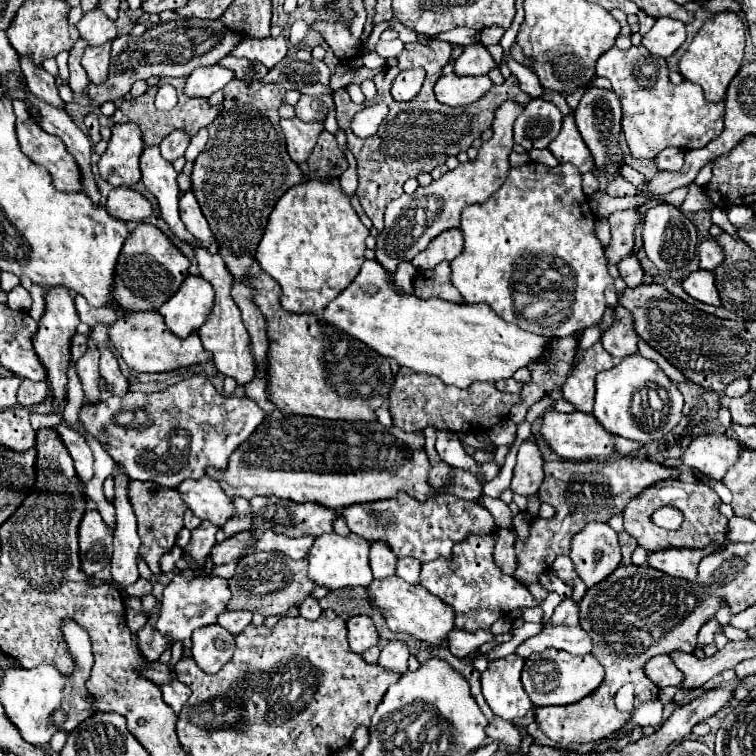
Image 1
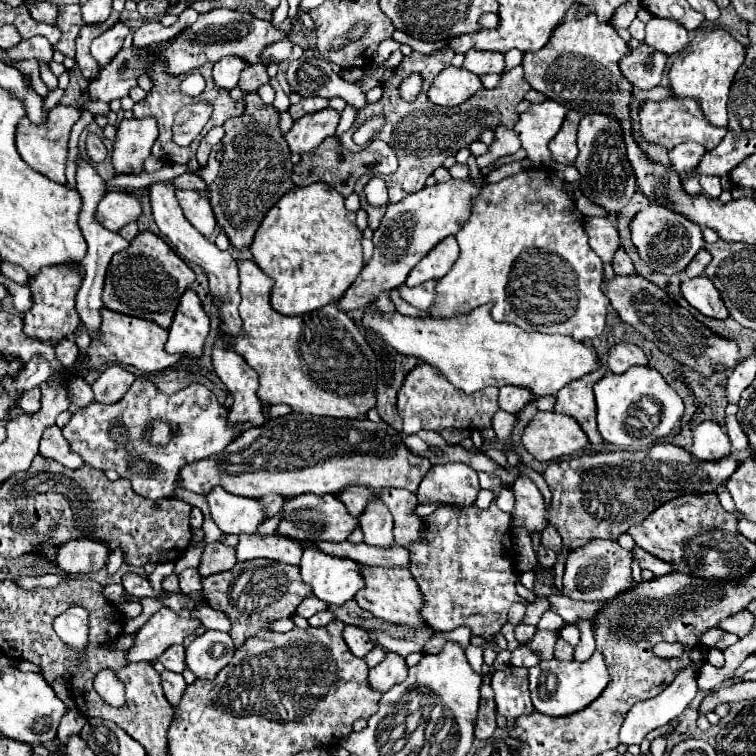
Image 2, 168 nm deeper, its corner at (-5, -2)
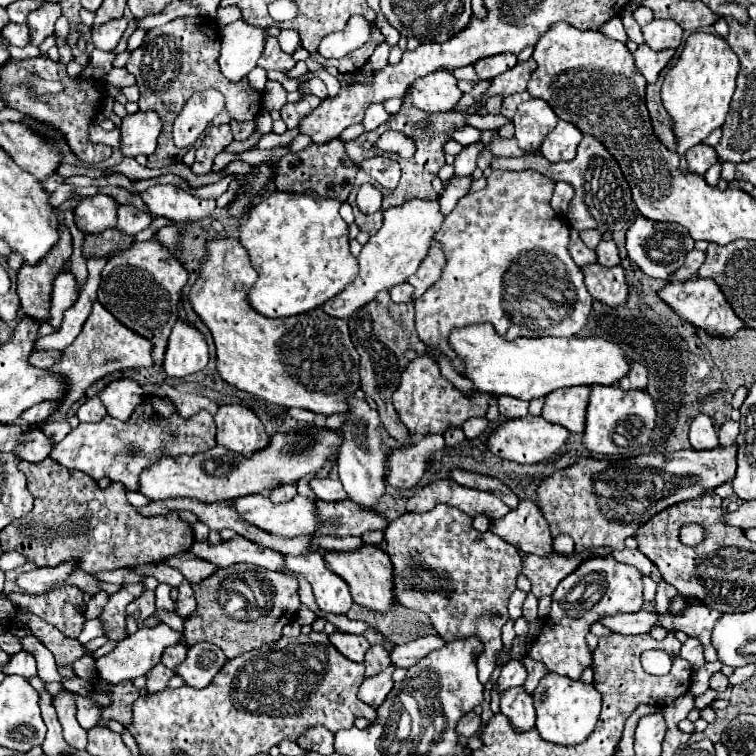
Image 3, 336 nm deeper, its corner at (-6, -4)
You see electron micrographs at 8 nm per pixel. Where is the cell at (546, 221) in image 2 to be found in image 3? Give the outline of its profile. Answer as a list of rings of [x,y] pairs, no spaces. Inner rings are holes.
[[[527,169],[527,171],[493,171],[491,177],[487,179],[487,187],[477,191],[477,193],[467,193],[465,197],[459,199],[457,207],[447,215],[441,231],[437,233],[437,241],[443,245],[445,249],[445,255],[447,255],[447,265],[443,269],[443,275],[441,279],[429,287],[425,291],[425,295],[421,295],[419,299],[415,299],[415,329],[417,329],[417,335],[419,339],[425,343],[425,345],[435,345],[433,349],[445,353],[451,357],[453,365],[455,365],[455,371],[461,373],[461,363],[457,363],[457,355],[453,355],[453,351],[449,351],[449,345],[447,345],[447,335],[453,327],[467,327],[467,325],[473,325],[473,323],[493,323],[497,333],[503,335],[505,339],[515,339],[515,337],[545,337],[545,335],[555,335],[555,337],[575,337],[579,335],[579,331],[587,325],[587,319],[591,315],[591,305],[593,305],[593,297],[589,295],[585,283],[583,283],[583,273],[581,273],[581,267],[571,259],[569,255],[569,233],[571,233],[571,227],[569,223],[557,215],[551,207],[551,197],[553,197],[553,189],[555,189],[555,181],[541,175],[539,171],[533,171],[533,169]]]

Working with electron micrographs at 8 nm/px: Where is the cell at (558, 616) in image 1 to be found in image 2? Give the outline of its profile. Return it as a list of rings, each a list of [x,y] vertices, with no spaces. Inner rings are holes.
[[[536,631],[534,637],[526,643],[528,647],[532,647],[536,653],[540,653],[540,661],[544,659],[552,659],[552,651],[554,651],[554,643],[558,639],[560,631]]]

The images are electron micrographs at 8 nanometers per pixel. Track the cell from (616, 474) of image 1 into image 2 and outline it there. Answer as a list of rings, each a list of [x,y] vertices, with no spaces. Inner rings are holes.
[[[658,443],[646,451],[612,451],[612,453],[582,453],[578,457],[560,459],[548,465],[544,471],[544,481],[552,491],[552,505],[548,511],[548,521],[554,525],[562,537],[562,545],[568,549],[572,545],[588,543],[590,539],[612,539],[618,541],[622,533],[626,533],[632,525],[644,521],[654,509],[660,505],[680,497],[680,495],[696,495],[696,493],[712,493],[720,485],[732,477],[738,461],[728,455],[720,461],[700,461],[692,457],[688,451],[674,443]]]

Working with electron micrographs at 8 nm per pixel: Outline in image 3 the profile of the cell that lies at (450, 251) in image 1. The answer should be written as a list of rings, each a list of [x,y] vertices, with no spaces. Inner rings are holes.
[[[433,243],[433,251],[429,251],[429,255],[425,257],[425,261],[421,261],[421,267],[417,269],[415,275],[411,275],[407,279],[407,283],[411,283],[415,287],[413,297],[421,297],[433,283],[437,283],[443,275],[447,257],[443,253],[443,249],[439,247],[439,243]]]

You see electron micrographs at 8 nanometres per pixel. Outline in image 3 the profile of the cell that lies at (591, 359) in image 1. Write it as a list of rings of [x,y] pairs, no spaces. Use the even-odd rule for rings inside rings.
[[[567,387],[561,391],[553,391],[553,395],[545,397],[545,407],[541,417],[549,423],[557,423],[567,427],[571,433],[585,433],[585,415],[589,405],[591,387]]]

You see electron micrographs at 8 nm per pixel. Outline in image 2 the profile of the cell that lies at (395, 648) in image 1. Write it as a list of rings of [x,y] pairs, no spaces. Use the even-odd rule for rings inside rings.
[[[388,653],[386,659],[380,665],[370,669],[370,673],[368,673],[368,685],[374,691],[384,693],[390,687],[402,683],[406,679],[406,673],[408,673],[408,667],[406,667],[404,657],[400,657],[396,653]]]

